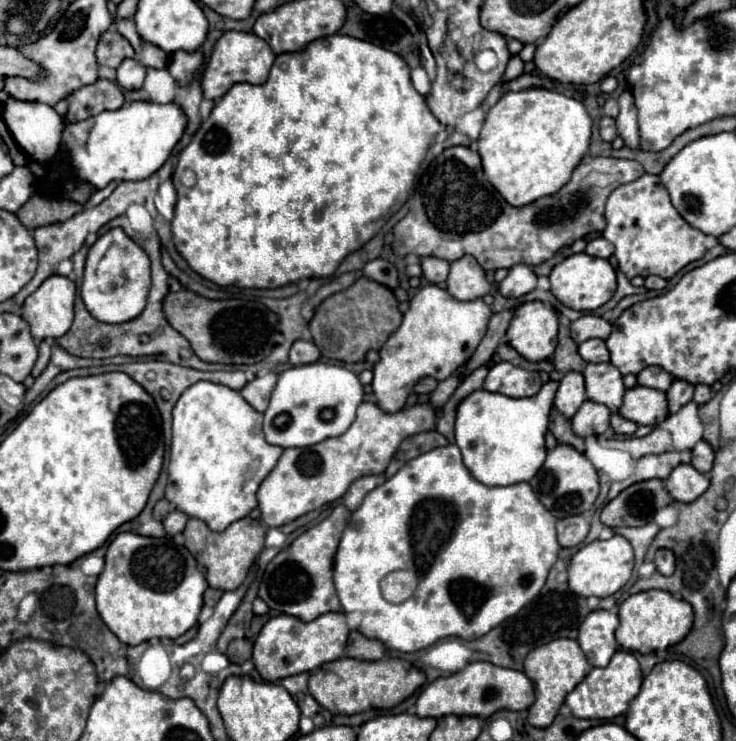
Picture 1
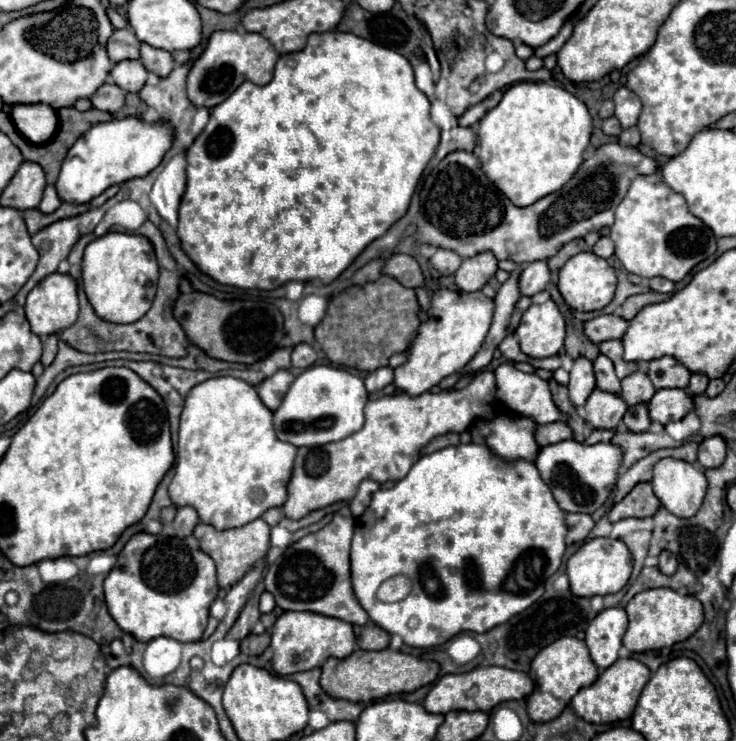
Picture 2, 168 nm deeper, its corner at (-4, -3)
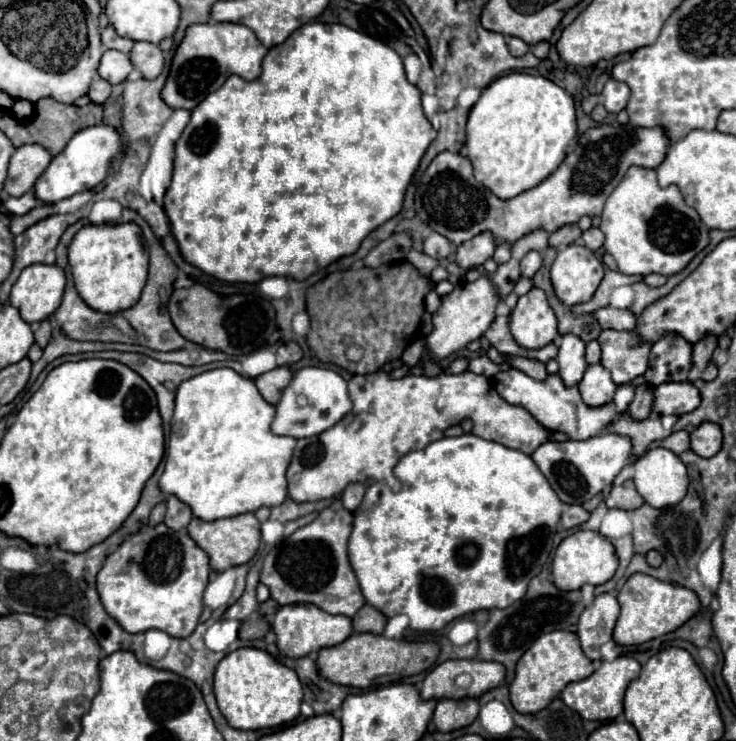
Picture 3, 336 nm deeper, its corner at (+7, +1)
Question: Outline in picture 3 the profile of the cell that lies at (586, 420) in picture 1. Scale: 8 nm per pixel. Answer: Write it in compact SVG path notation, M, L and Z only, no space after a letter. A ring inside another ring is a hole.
M593 364L587 368L583 380L579 382L579 394L587 406L599 408L613 400L617 384L611 380L609 370L601 364Z

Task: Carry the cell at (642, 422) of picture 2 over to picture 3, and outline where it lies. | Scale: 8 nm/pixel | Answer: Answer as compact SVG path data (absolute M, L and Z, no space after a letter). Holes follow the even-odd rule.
M641 384L635 388L635 396L629 404L627 414L637 422L645 420L651 412L651 402L653 402L653 388L649 384Z

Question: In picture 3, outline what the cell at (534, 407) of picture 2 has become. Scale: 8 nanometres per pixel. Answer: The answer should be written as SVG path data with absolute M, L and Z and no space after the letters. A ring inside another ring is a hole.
M509 368L509 370L501 370L493 376L493 388L509 404L525 408L541 426L549 428L551 432L565 432L573 440L587 440L587 438L595 436L599 430L609 426L611 420L615 420L619 416L619 412L615 410L613 404L605 404L601 408L589 408L581 400L577 386L565 388L559 374L549 374L547 380L539 382L539 380L529 378L525 372L517 370L517 368Z

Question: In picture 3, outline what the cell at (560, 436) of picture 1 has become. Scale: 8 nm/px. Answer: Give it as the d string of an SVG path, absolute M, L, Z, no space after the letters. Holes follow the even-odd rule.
M509 356L509 362L513 368L525 372L527 376L533 376L535 380L545 380L547 372L545 372L545 364L537 362L537 360L529 360L529 358L517 358L517 356Z

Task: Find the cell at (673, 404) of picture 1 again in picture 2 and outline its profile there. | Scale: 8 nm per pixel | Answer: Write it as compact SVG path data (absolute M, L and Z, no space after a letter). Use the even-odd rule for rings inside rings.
M698 372L698 374L692 374L690 384L688 384L688 392L690 392L692 396L696 396L696 394L704 394L708 382L710 382L710 378L704 376L704 374L700 374L700 372Z

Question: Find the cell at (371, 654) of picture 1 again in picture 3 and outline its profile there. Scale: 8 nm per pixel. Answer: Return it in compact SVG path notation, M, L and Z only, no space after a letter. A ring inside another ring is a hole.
M365 604L353 618L353 630L355 632L371 632L371 634L383 634L385 630L385 624L387 624L387 618L377 612L375 608L371 608L369 604Z

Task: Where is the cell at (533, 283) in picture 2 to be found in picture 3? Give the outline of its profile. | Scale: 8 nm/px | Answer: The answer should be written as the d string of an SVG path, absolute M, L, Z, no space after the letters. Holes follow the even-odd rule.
M535 250L527 252L521 260L521 276L523 278L533 278L539 268L541 268L541 254L535 252Z

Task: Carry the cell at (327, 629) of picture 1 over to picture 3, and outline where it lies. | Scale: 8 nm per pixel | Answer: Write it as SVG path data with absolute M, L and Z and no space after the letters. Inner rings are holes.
M289 604L289 606L279 608L275 618L273 618L271 628L277 636L279 652L283 656L289 656L289 658L303 658L311 652L319 652L325 646L337 646L353 634L351 618L327 614L313 604Z

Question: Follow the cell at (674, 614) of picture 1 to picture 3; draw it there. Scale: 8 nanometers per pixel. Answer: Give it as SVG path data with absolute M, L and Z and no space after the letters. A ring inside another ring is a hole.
M633 574L617 594L617 600L621 614L613 630L613 640L621 646L643 644L647 640L669 634L683 626L699 610L699 598L693 590L671 582L661 582L647 574Z

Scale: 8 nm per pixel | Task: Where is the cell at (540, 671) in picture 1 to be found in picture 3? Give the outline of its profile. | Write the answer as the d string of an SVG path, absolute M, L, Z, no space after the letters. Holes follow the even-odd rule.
M555 630L545 636L539 636L517 662L515 678L509 686L511 704L519 714L535 714L547 708L569 682L585 680L593 674L593 670L593 662L581 652L579 640L573 632Z

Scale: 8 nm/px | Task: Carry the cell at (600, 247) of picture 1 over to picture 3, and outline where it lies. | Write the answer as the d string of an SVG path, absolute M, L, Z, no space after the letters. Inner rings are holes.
M589 228L587 232L583 232L581 240L583 240L585 248L595 252L595 250L599 250L603 246L603 232L599 228Z

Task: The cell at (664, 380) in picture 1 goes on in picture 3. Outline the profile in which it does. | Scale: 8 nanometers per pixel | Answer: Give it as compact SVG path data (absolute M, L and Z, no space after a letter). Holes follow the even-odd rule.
M667 334L651 346L649 368L643 374L647 384L657 386L663 382L685 382L691 370L693 346L677 334Z

